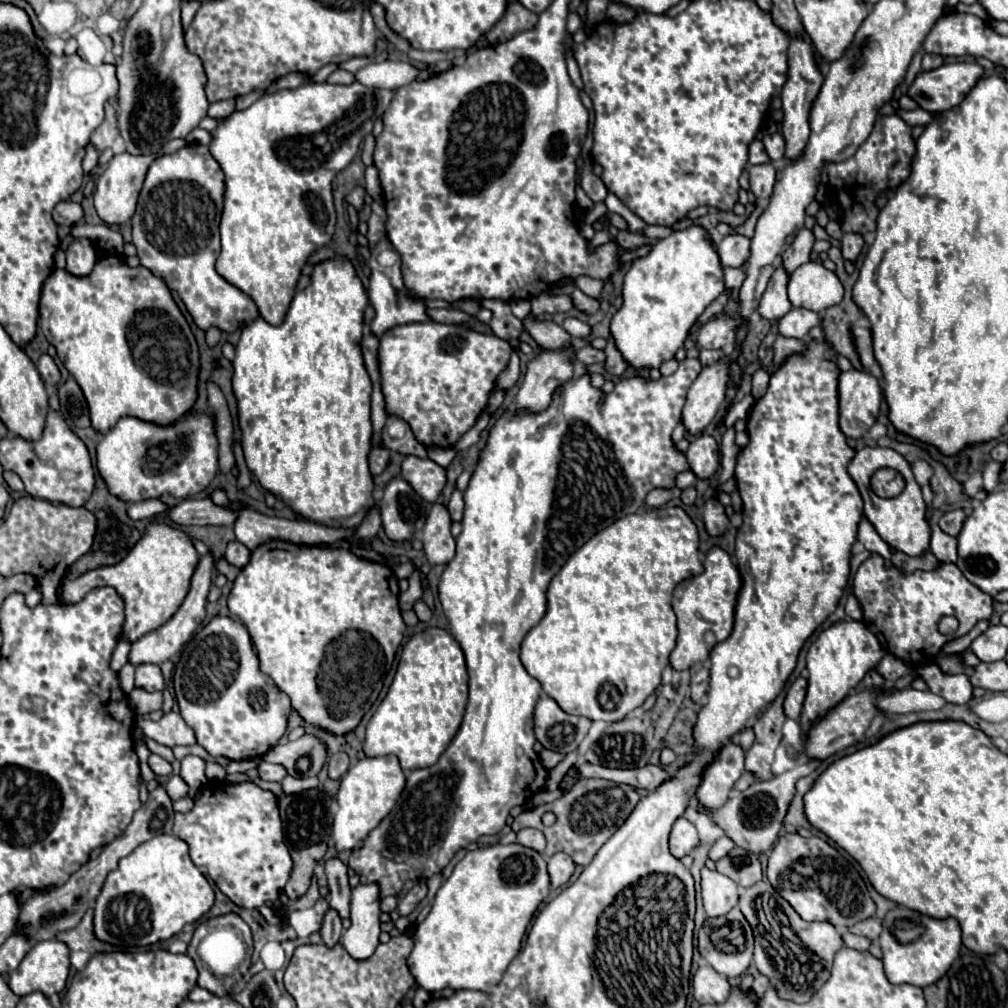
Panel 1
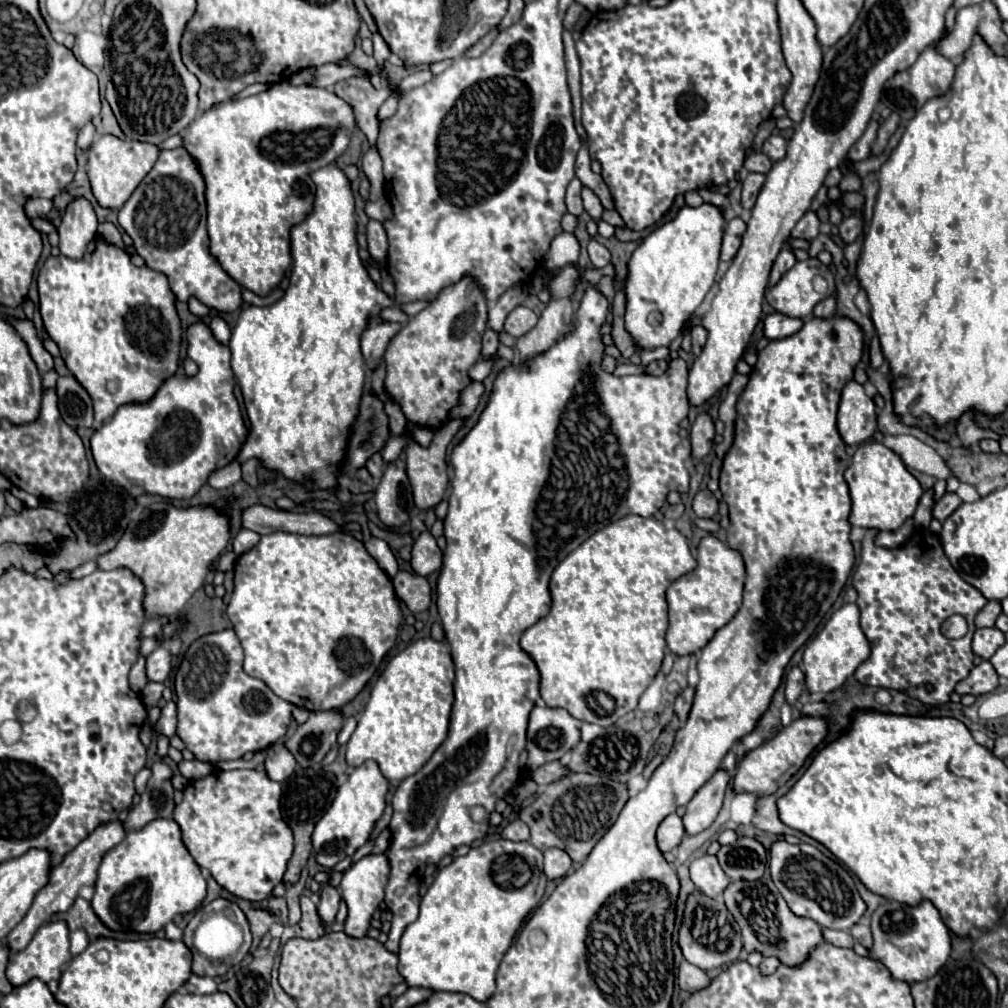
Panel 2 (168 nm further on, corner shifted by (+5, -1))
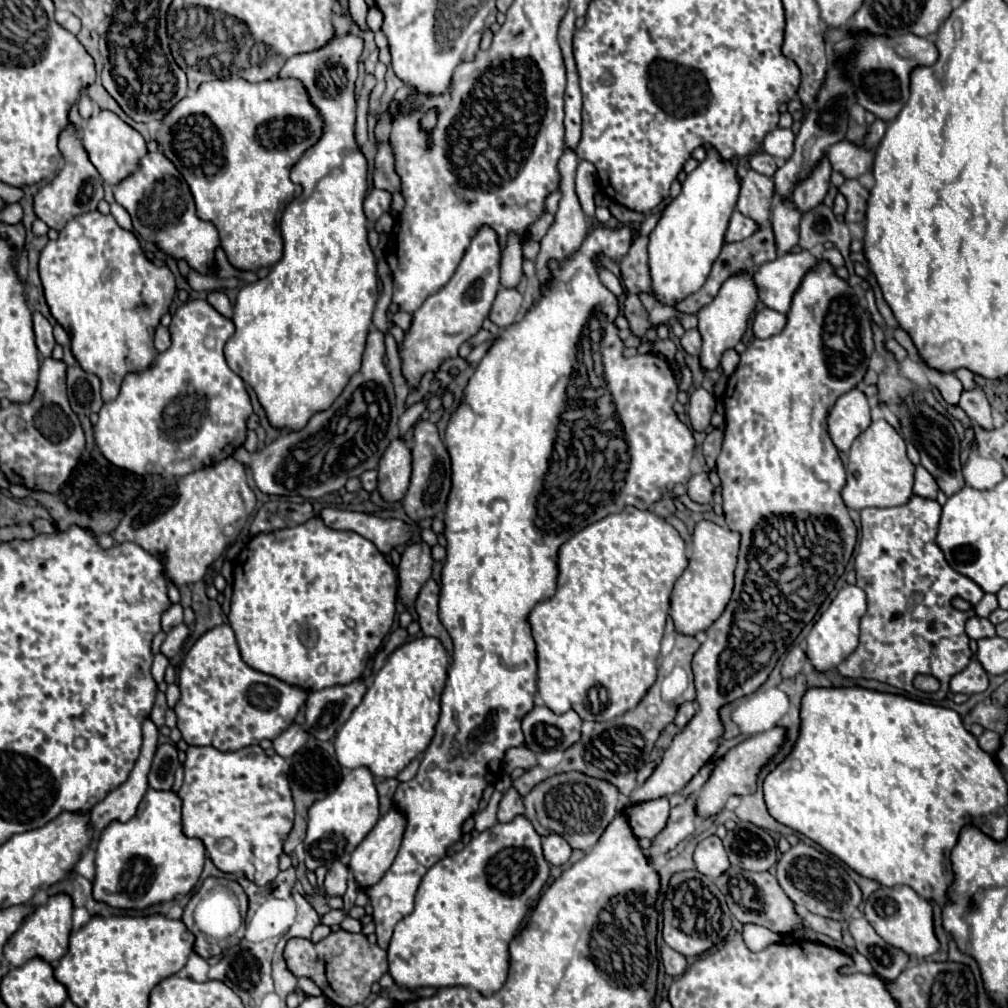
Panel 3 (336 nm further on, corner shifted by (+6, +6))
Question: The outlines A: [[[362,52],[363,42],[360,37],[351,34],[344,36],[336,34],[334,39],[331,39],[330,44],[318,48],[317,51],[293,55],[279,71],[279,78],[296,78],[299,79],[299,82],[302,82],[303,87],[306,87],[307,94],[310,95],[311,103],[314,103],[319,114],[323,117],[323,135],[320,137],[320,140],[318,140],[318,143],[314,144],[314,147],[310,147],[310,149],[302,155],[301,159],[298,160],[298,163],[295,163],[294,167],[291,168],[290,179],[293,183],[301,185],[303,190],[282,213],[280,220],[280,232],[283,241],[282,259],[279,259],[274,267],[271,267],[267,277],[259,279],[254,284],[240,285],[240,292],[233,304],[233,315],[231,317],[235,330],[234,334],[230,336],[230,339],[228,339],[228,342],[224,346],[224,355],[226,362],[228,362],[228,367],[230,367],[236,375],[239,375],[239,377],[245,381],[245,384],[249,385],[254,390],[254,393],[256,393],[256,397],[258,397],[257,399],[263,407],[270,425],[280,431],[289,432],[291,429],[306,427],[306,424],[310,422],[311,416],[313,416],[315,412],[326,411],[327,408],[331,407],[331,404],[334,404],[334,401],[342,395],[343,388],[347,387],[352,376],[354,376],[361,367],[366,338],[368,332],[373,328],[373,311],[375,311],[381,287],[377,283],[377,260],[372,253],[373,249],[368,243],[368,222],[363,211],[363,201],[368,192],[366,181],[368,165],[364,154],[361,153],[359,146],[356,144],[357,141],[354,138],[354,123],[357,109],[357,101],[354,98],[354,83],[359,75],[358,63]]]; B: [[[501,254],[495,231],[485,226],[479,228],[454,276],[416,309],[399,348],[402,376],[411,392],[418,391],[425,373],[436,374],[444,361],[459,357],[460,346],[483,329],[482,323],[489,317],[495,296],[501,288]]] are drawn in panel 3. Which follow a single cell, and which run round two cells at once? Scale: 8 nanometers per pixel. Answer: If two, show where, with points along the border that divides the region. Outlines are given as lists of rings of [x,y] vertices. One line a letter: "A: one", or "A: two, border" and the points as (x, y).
A: one
B: one

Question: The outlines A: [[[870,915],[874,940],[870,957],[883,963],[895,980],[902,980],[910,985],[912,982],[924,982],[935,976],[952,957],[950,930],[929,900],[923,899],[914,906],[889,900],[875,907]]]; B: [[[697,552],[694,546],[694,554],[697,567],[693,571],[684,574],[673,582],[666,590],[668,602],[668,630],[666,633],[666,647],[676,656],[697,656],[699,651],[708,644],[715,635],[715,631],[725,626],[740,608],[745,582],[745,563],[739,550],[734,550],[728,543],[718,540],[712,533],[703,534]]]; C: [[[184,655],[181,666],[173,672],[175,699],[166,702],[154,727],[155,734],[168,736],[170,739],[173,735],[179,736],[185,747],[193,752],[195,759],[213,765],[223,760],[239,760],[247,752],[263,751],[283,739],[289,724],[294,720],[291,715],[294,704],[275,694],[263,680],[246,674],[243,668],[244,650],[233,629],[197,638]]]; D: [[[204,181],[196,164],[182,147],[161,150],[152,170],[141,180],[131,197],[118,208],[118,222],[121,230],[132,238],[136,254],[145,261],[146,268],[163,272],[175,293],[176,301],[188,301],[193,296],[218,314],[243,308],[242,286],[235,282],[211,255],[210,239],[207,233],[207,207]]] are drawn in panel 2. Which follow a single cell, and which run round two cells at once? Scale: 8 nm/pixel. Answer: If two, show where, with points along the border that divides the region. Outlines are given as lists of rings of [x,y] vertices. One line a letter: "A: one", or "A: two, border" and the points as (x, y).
A: one
B: one
C: two, border (175, 699), (177, 710), (176, 734)
D: one

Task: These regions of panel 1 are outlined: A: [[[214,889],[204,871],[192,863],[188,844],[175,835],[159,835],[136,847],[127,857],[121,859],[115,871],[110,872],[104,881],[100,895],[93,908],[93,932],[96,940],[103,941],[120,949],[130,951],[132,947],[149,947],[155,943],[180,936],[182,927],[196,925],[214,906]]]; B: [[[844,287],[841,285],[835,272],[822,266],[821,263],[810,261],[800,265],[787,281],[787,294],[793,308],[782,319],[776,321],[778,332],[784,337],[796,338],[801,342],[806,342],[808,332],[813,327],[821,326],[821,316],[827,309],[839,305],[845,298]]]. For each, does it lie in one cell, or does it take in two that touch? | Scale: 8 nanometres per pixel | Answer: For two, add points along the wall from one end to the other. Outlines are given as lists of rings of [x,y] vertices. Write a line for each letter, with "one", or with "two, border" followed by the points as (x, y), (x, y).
A: one
B: two, border (793, 308), (807, 308), (821, 315)

